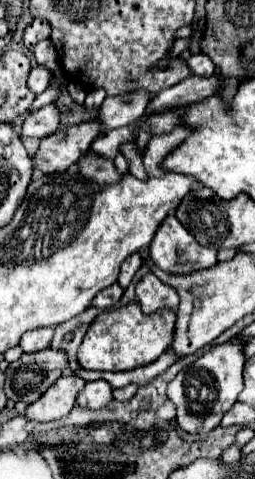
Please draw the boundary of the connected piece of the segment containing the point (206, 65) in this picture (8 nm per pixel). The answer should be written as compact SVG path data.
M194 54L194 56L190 56L188 66L190 66L192 74L198 74L198 76L212 76L216 72L212 60L206 54Z

